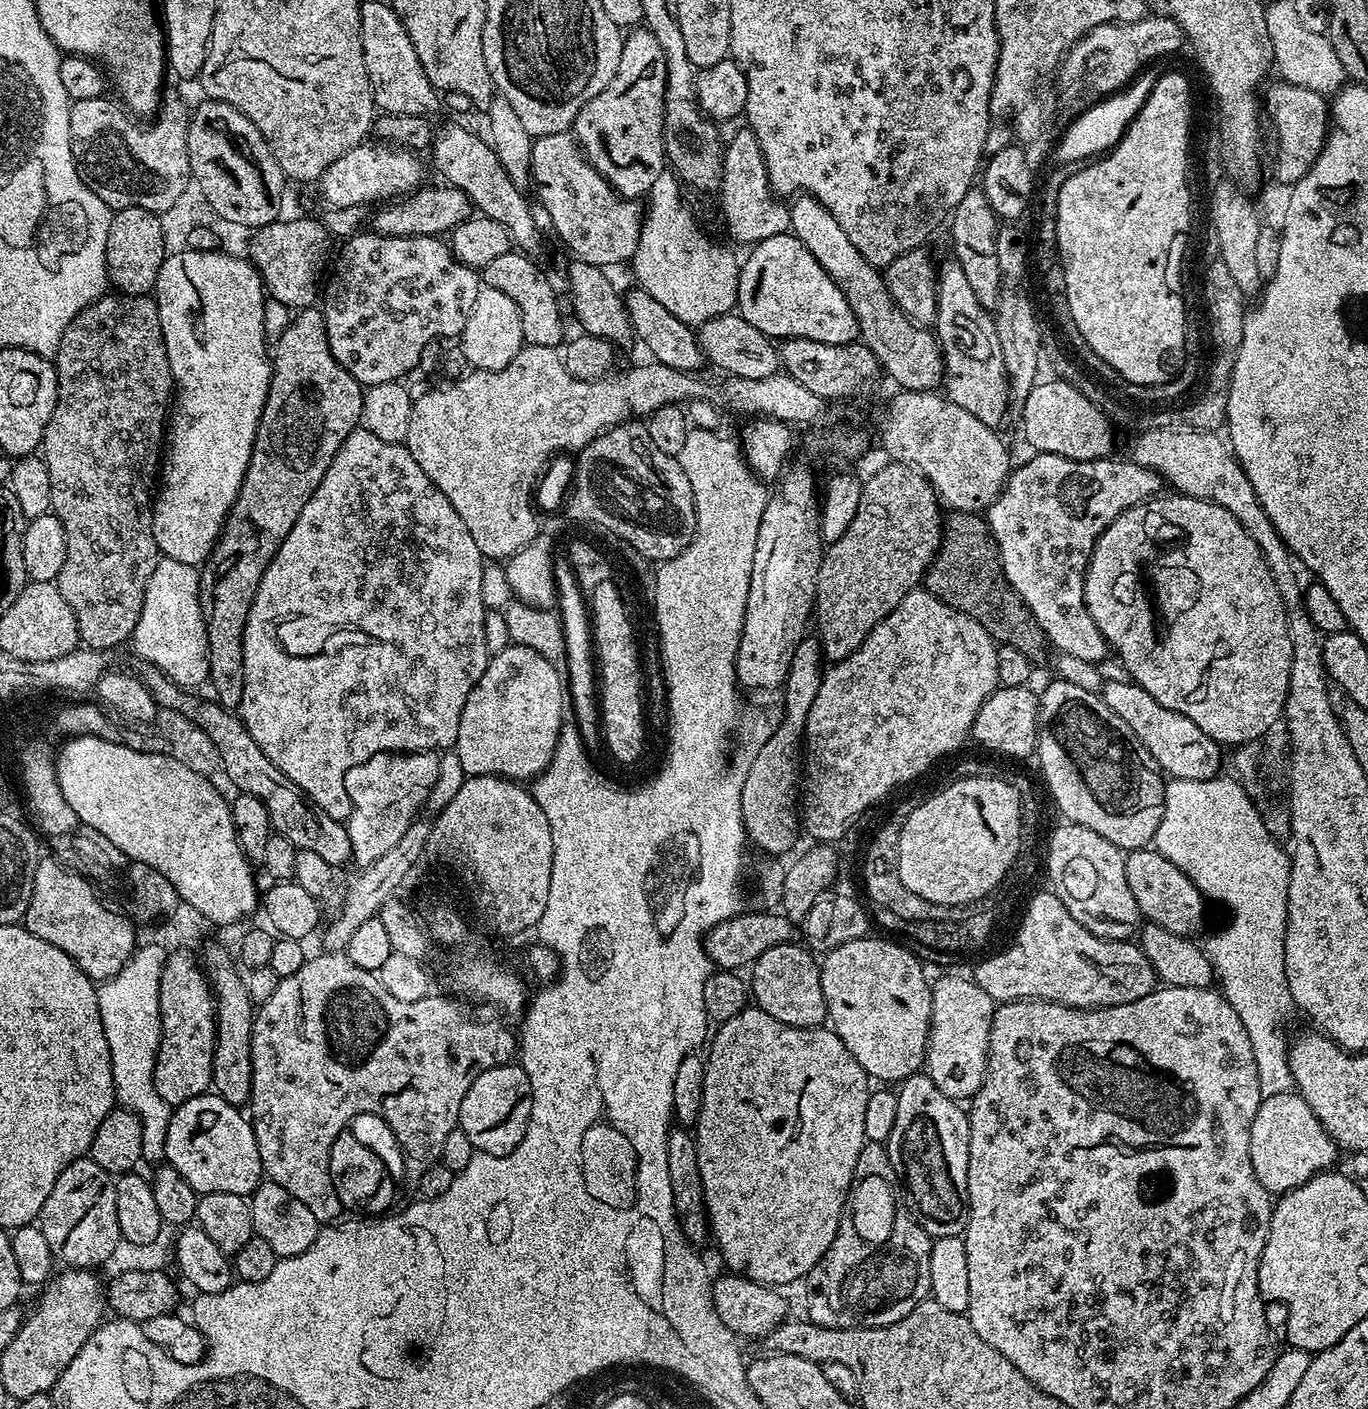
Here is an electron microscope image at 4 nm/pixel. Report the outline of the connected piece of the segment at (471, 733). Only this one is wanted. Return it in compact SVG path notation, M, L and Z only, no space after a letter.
M509 643L507 647L489 659L482 678L478 678L474 690L470 690L466 706L462 706L454 753L465 777L503 776L517 782L528 782L544 772L552 761L560 728L566 722L566 684L561 669L537 650L515 643Z

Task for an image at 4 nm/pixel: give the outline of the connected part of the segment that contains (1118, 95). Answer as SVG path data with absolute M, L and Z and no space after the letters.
M1154 66L1145 67L1122 91L1110 94L1098 101L1094 106L1084 111L1064 132L1057 148L1056 160L1078 164L1097 157L1114 148L1117 141L1124 135L1129 122L1136 117L1138 110L1145 104L1150 90L1161 75Z

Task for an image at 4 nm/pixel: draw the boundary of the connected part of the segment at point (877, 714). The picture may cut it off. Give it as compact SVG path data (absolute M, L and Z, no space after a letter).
M917 590L906 594L902 602L870 634L866 634L866 642L854 650L844 660L835 661L825 671L822 678L822 686L818 686L818 695L814 697L814 706L810 706L810 714L806 718L804 727L804 744L806 751L802 756L802 828L805 833L809 832L816 842L836 842L844 836L844 831L867 810L871 804L879 802L883 796L888 796L899 784L908 784L916 780L935 760L948 756L960 743L969 739L972 723L982 710L982 702L990 698L996 691L1000 679L998 678L998 658L996 657L997 643L982 625L974 622L966 614L962 614L956 608L946 606L938 598L934 598L927 590Z

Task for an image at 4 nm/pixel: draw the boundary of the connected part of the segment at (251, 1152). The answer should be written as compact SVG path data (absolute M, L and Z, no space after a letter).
M205 1094L198 1098L190 1098L186 1102L175 1105L172 1117L166 1130L166 1146L164 1147L164 1160L171 1164L186 1182L198 1194L205 1192L221 1192L222 1194L238 1194L251 1197L258 1185L262 1183L264 1167L262 1158L258 1154L258 1142L254 1138L252 1121L244 1116L239 1107L226 1102L219 1094Z

